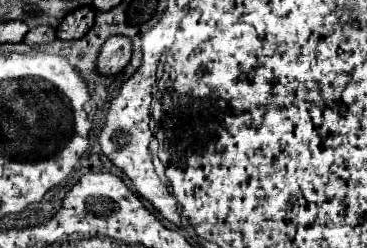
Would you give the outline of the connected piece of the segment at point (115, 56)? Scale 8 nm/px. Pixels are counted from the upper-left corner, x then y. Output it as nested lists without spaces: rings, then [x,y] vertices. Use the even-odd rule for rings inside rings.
[[[113,35],[105,41],[97,55],[95,71],[103,77],[113,77],[125,69],[131,57],[131,41],[121,35]]]

